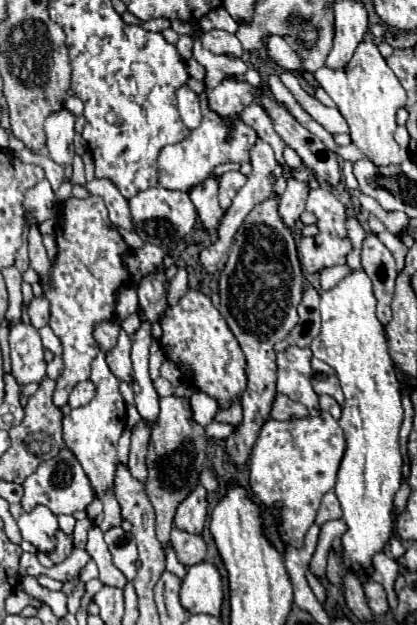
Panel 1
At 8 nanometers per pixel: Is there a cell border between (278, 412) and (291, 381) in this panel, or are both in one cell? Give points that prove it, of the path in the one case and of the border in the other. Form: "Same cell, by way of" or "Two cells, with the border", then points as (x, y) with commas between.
Two cells, with the border (277, 392), (283, 393), (285, 396), (290, 397), (290, 399), (293, 399), (294, 401), (299, 401), (302, 405), (305, 405), (308, 408), (309, 414)

